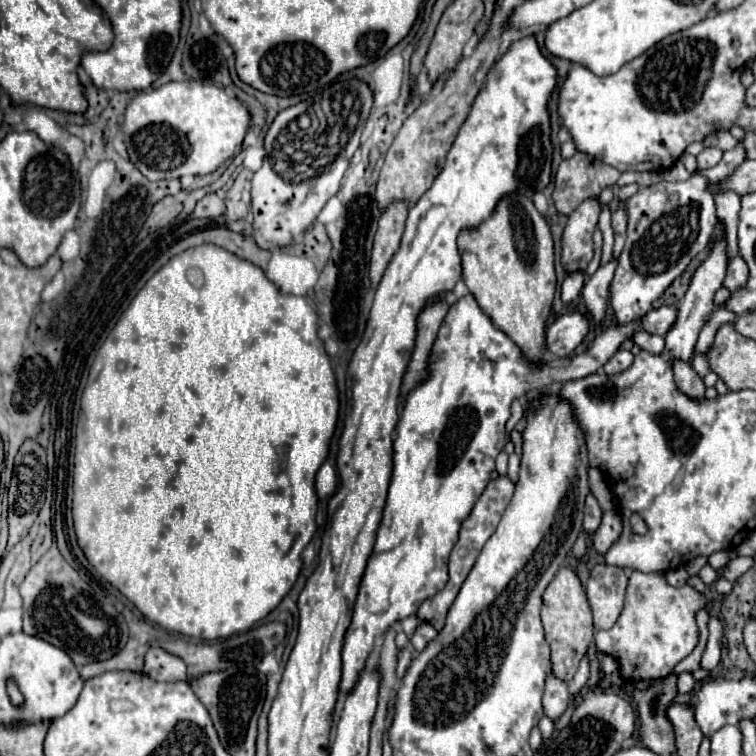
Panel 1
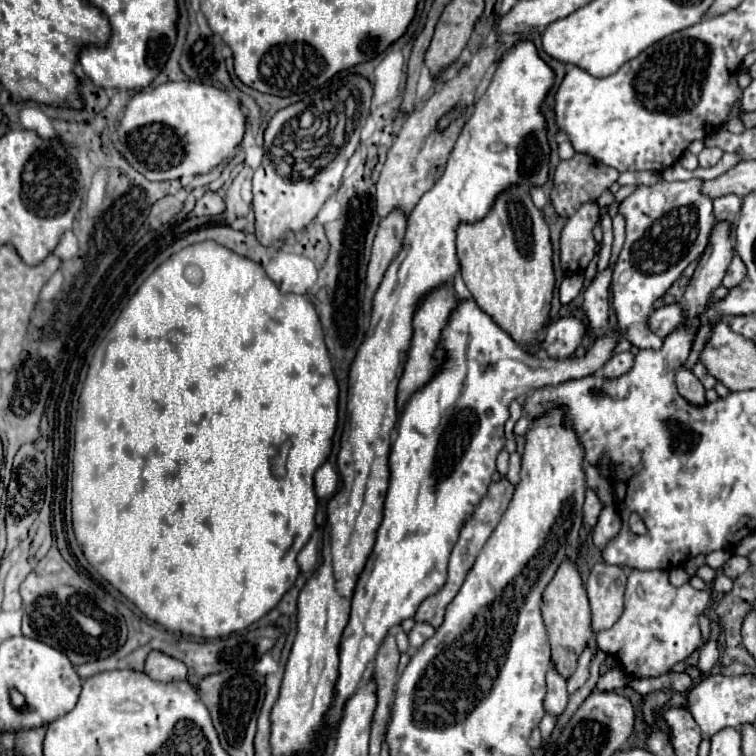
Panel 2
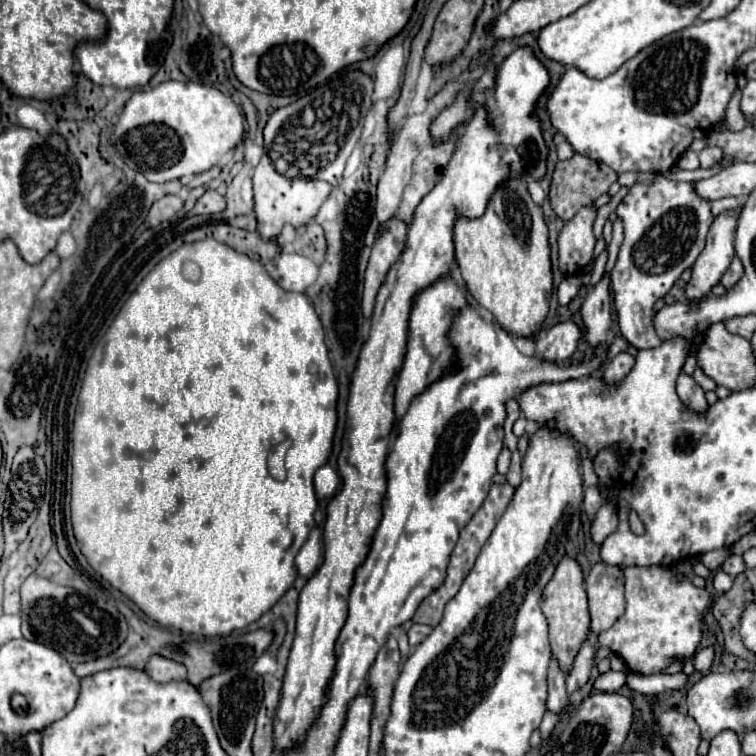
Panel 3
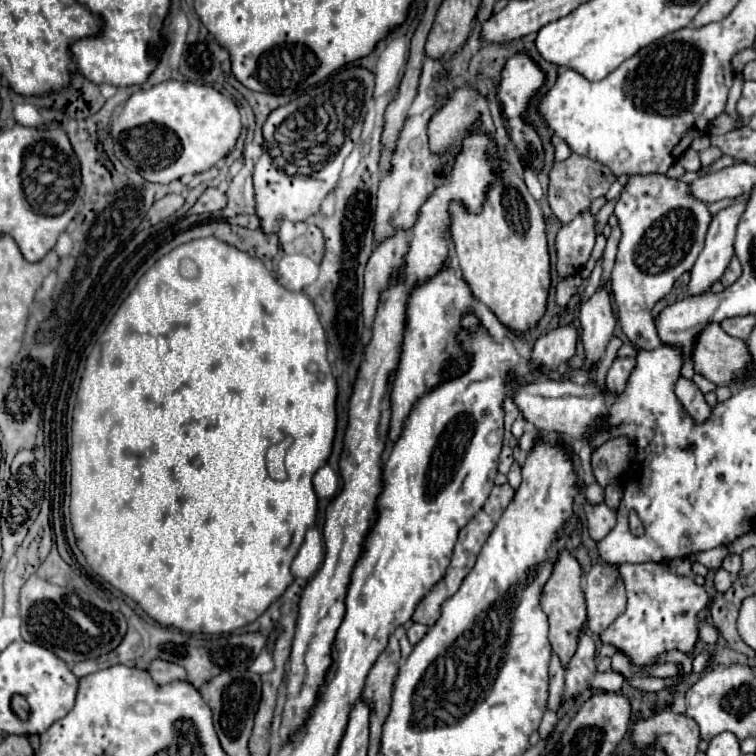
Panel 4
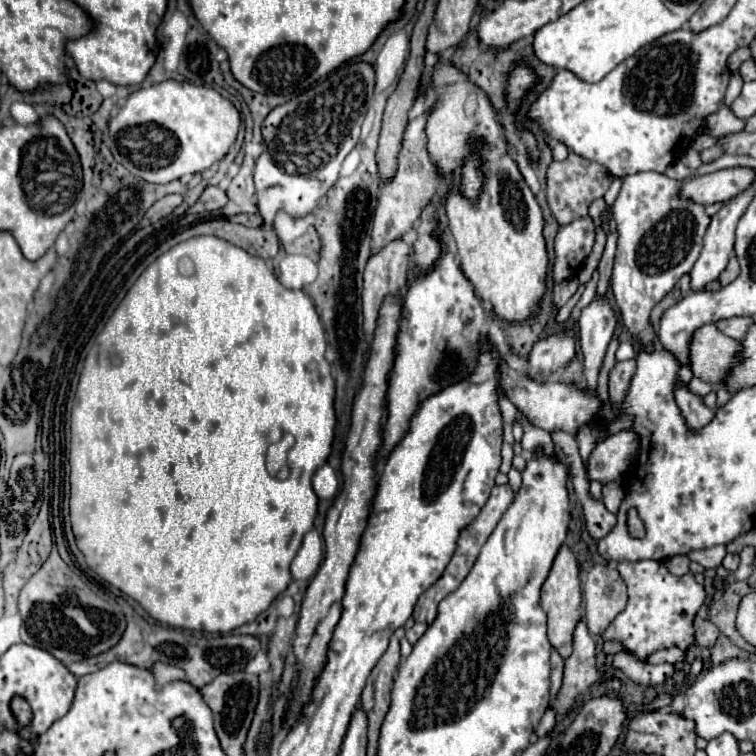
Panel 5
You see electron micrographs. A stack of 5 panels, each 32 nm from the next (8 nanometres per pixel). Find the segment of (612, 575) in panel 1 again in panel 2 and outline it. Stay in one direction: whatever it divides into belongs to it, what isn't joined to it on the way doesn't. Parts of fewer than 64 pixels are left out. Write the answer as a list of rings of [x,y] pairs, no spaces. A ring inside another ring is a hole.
[[[598,562],[588,576],[586,592],[592,610],[592,630],[608,630],[624,610],[626,572],[620,566]]]

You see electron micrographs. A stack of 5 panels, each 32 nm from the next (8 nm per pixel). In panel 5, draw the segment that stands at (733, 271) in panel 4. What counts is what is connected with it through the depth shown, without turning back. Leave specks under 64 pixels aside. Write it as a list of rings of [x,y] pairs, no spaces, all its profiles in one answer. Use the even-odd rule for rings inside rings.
[[[730,256],[730,262],[728,262],[728,266],[724,268],[724,272],[722,272],[722,276],[720,276],[718,280],[720,280],[722,286],[726,286],[726,284],[730,284],[738,274],[740,274],[738,260],[736,260],[736,256]]]

